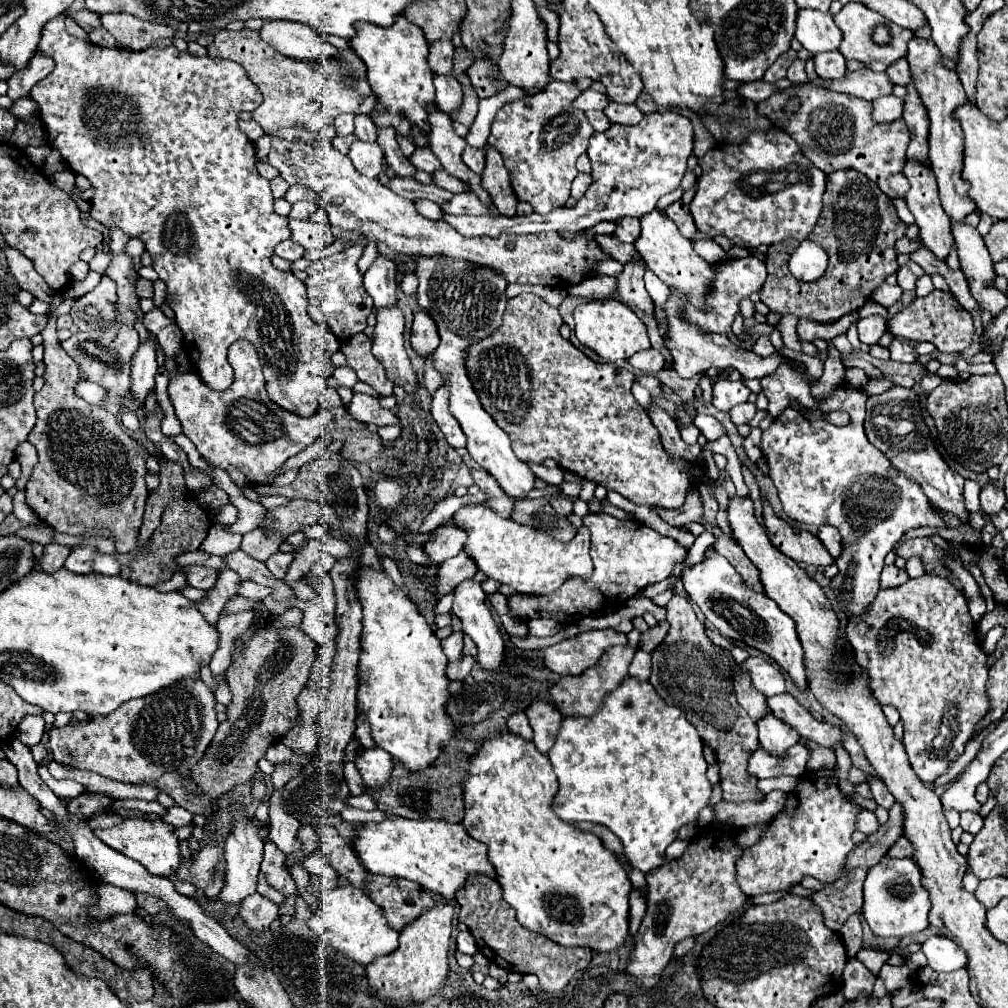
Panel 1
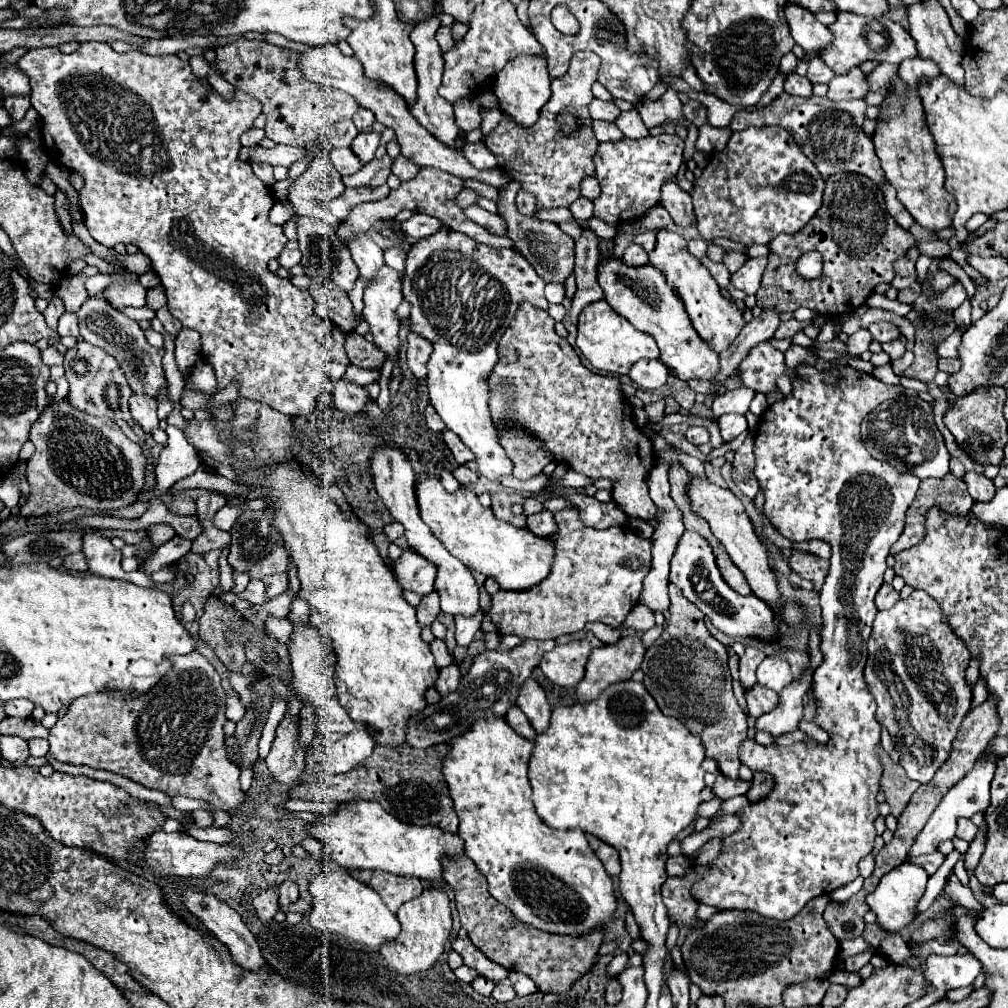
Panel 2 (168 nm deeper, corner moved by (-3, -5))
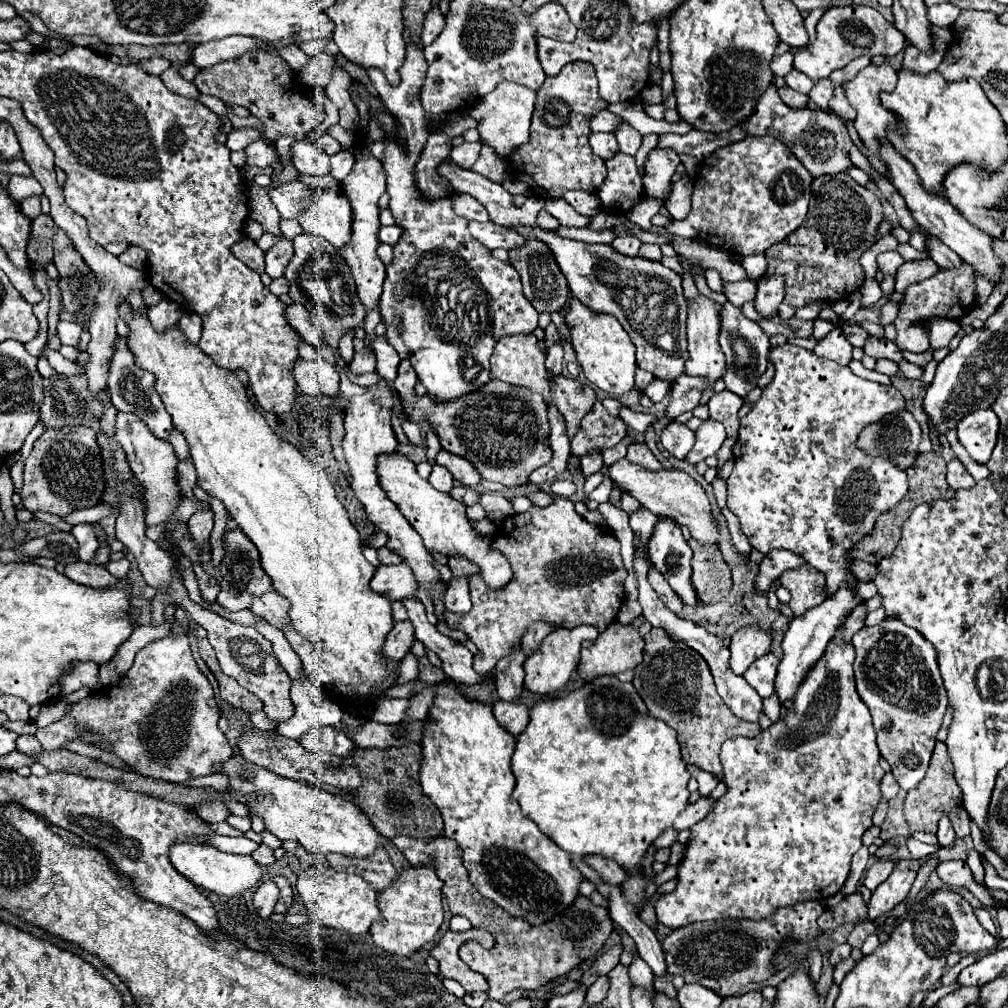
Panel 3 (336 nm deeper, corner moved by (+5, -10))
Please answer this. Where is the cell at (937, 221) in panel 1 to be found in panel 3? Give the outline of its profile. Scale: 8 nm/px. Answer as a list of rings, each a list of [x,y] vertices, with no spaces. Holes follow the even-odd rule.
[[[885,62],[881,66],[873,66],[869,64],[867,68],[863,68],[851,82],[845,82],[845,90],[849,96],[849,102],[853,104],[853,108],[857,108],[857,118],[855,118],[855,128],[859,132],[861,142],[865,144],[865,148],[875,154],[877,158],[881,158],[881,138],[889,136],[889,126],[897,126],[899,124],[899,116],[893,114],[891,110],[887,110],[881,104],[881,92],[893,92],[897,84],[897,72]]]

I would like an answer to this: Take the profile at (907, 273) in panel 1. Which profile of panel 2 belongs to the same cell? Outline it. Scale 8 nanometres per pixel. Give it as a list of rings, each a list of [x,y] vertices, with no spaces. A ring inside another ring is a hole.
[[[901,257],[897,259],[897,263],[893,263],[893,269],[895,269],[895,279],[891,281],[891,285],[895,289],[907,289],[909,285],[913,285],[917,281],[917,271],[915,271],[915,261],[913,259],[907,259],[907,257]]]

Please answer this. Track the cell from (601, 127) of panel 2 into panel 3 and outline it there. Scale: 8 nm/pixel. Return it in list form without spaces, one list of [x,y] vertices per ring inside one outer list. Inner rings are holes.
[[[593,132],[589,136],[589,144],[593,148],[593,152],[601,158],[609,158],[617,152],[617,140],[615,134],[601,134],[601,132]]]

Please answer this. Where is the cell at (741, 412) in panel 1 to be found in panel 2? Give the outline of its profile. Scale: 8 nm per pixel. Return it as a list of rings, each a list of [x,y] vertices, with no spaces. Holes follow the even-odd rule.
[[[721,415],[717,419],[717,425],[719,425],[721,439],[725,443],[729,443],[731,439],[735,439],[739,433],[747,431],[747,419],[743,415]]]

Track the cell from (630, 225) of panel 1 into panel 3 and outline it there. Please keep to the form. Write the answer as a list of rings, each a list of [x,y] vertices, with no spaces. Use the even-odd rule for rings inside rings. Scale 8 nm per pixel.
[[[641,244],[641,248],[639,248],[639,256],[649,258],[649,260],[661,260],[661,258],[663,258],[661,248],[659,248],[657,244]]]

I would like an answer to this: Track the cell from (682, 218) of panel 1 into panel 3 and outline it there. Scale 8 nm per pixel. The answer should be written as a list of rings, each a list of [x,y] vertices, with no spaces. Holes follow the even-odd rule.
[[[655,148],[649,152],[647,162],[645,162],[645,192],[647,198],[659,198],[663,202],[669,200],[671,194],[671,176],[675,174],[675,168],[679,164],[679,156],[669,150]]]

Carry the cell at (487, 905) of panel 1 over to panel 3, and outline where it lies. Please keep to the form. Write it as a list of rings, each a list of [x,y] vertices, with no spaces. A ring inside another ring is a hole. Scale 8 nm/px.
[[[395,836],[393,844],[405,854],[405,858],[413,866],[435,866],[437,878],[443,882],[443,892],[449,902],[451,914],[469,918],[475,928],[483,928],[495,938],[495,946],[491,950],[485,950],[477,942],[467,942],[459,950],[461,960],[471,970],[481,972],[489,980],[489,1000],[501,1000],[507,992],[515,988],[537,990],[539,986],[567,974],[573,966],[597,954],[613,932],[613,920],[609,918],[609,910],[591,904],[591,900],[585,896],[579,896],[579,900],[573,902],[573,908],[569,908],[569,912],[557,916],[557,920],[551,920],[543,926],[531,926],[525,924],[525,920],[509,916],[503,908],[497,908],[493,902],[483,900],[483,896],[477,896],[477,890],[469,882],[469,874],[463,866],[461,848],[457,848],[457,844],[447,836],[437,836],[431,840]]]

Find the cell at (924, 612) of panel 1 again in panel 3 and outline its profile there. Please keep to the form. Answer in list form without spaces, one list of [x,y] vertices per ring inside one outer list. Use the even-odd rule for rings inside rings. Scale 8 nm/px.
[[[889,616],[889,620],[877,626],[861,628],[851,640],[857,650],[853,666],[857,692],[871,710],[879,752],[891,764],[893,776],[903,790],[917,788],[929,768],[947,708],[947,692],[937,666],[935,646],[897,616]]]

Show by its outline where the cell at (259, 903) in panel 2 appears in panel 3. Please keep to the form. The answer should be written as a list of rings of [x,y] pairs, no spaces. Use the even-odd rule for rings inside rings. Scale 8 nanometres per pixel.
[[[263,880],[253,896],[253,906],[261,918],[269,918],[273,912],[273,906],[279,898],[279,888],[273,880]]]

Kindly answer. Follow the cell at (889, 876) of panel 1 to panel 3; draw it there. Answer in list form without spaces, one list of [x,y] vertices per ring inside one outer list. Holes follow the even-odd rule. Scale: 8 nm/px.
[[[901,860],[897,864],[893,874],[873,892],[869,900],[869,920],[889,914],[909,894],[921,864],[921,860]]]

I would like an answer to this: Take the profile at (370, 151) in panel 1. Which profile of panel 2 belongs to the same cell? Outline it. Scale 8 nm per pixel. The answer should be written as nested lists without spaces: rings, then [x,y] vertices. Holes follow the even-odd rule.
[[[323,145],[321,147],[325,153],[327,153],[327,157],[331,159],[331,165],[335,167],[335,171],[339,171],[341,175],[351,175],[351,173],[355,173],[355,171],[359,171],[363,165],[361,165],[361,161],[355,157],[355,153],[349,149],[349,147],[345,147],[345,149],[335,149],[335,147],[331,147],[331,145]]]

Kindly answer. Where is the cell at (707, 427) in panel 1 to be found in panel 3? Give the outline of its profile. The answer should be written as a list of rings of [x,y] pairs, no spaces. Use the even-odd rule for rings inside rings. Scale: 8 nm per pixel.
[[[671,422],[661,434],[661,444],[675,458],[685,458],[695,444],[695,432],[689,430],[685,424]]]

